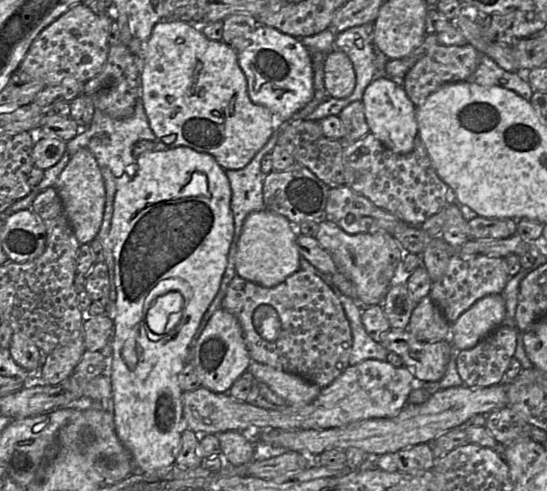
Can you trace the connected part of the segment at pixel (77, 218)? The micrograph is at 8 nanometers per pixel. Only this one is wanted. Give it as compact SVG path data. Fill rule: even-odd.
M81 148L73 154L54 187L77 240L80 244L90 244L101 227L106 201L103 177L93 153L87 148Z

